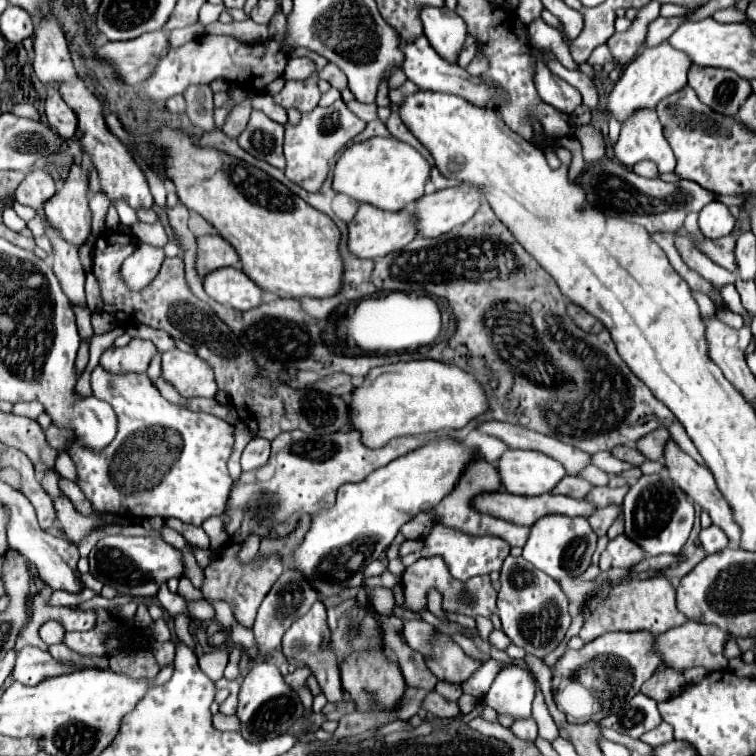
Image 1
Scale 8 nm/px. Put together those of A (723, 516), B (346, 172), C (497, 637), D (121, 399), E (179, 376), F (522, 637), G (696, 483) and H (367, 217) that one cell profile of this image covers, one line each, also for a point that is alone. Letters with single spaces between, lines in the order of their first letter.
A G
B
C
D
E
F
H

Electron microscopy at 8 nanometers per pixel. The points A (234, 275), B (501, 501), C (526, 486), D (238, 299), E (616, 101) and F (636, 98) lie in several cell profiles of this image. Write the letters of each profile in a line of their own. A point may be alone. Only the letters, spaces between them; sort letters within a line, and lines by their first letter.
A D
B
C
E F

